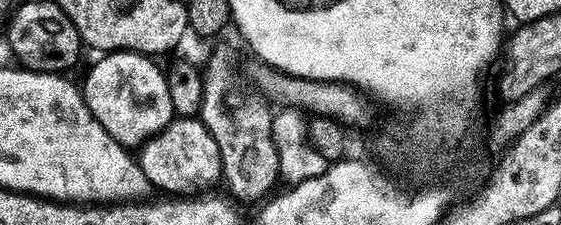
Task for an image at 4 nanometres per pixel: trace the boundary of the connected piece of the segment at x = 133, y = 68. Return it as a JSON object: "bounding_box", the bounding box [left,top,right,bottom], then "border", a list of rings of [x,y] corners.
{"bounding_box":[83,51,175,147],"border":[[[109,51],[98,57],[101,58],[90,67],[89,74],[85,77],[85,85],[83,84],[83,96],[87,107],[91,115],[95,115],[97,122],[105,128],[107,135],[111,135],[111,139],[126,147],[140,147],[163,127],[167,127],[175,117],[162,66],[157,66],[152,56],[143,53]]]}

